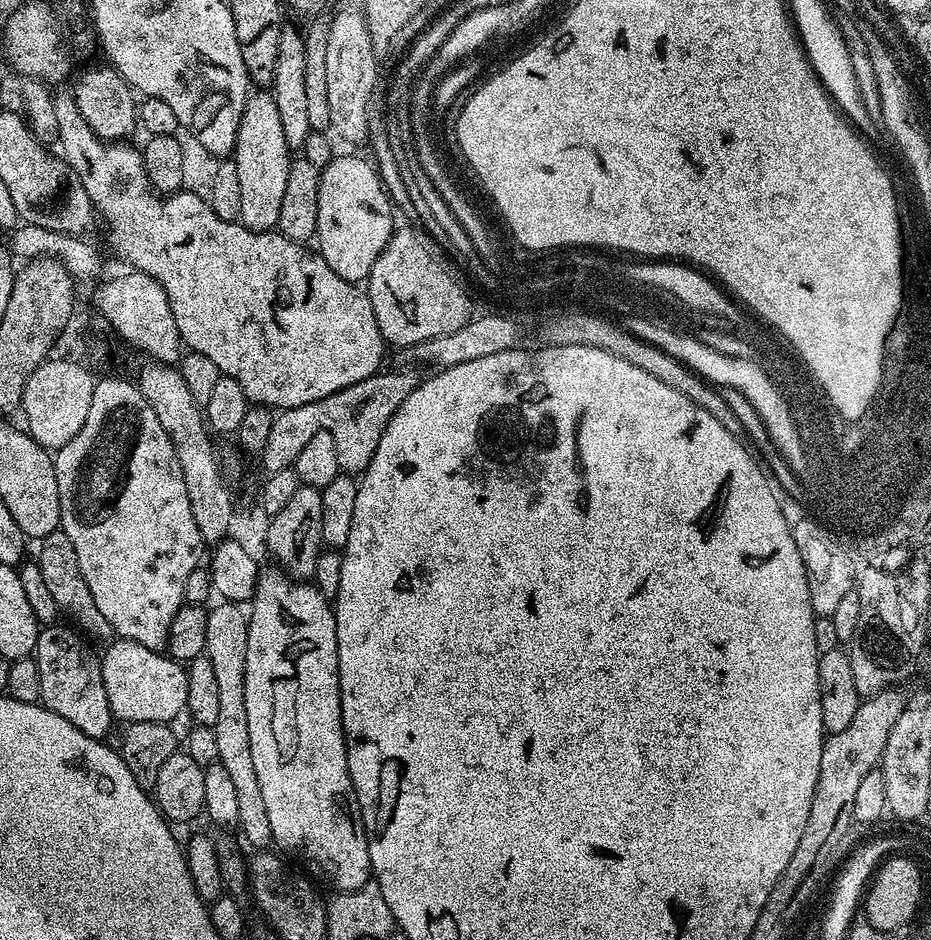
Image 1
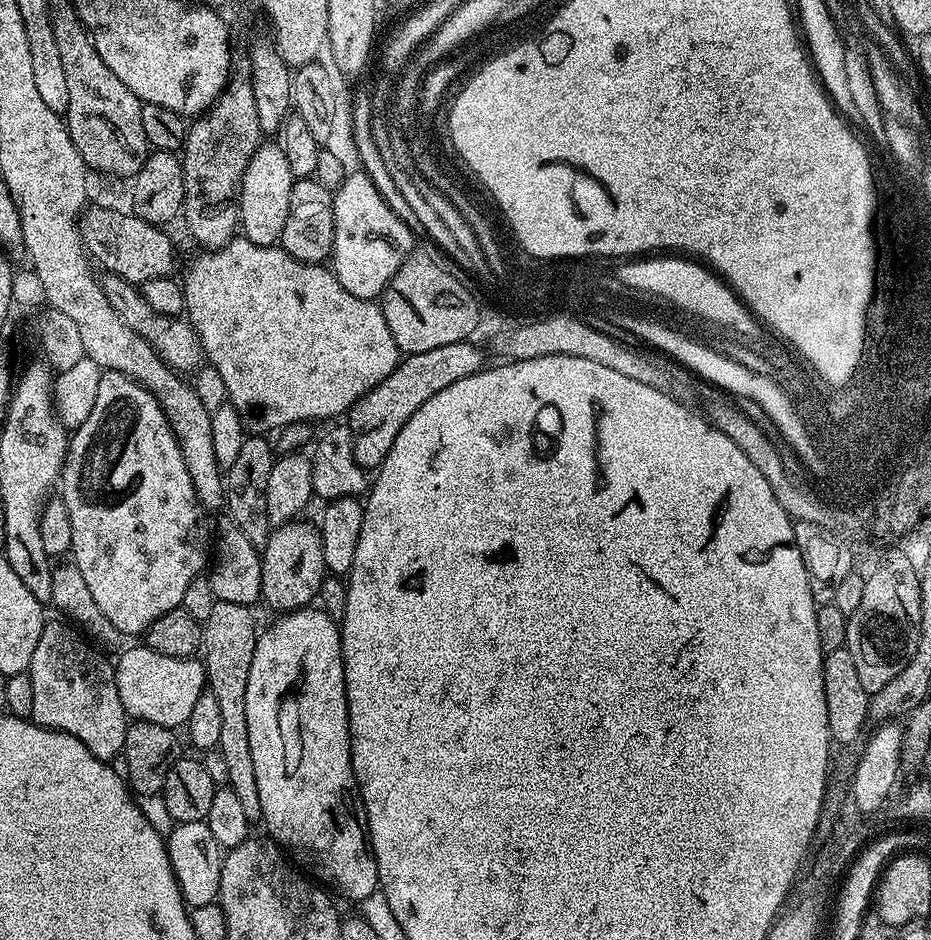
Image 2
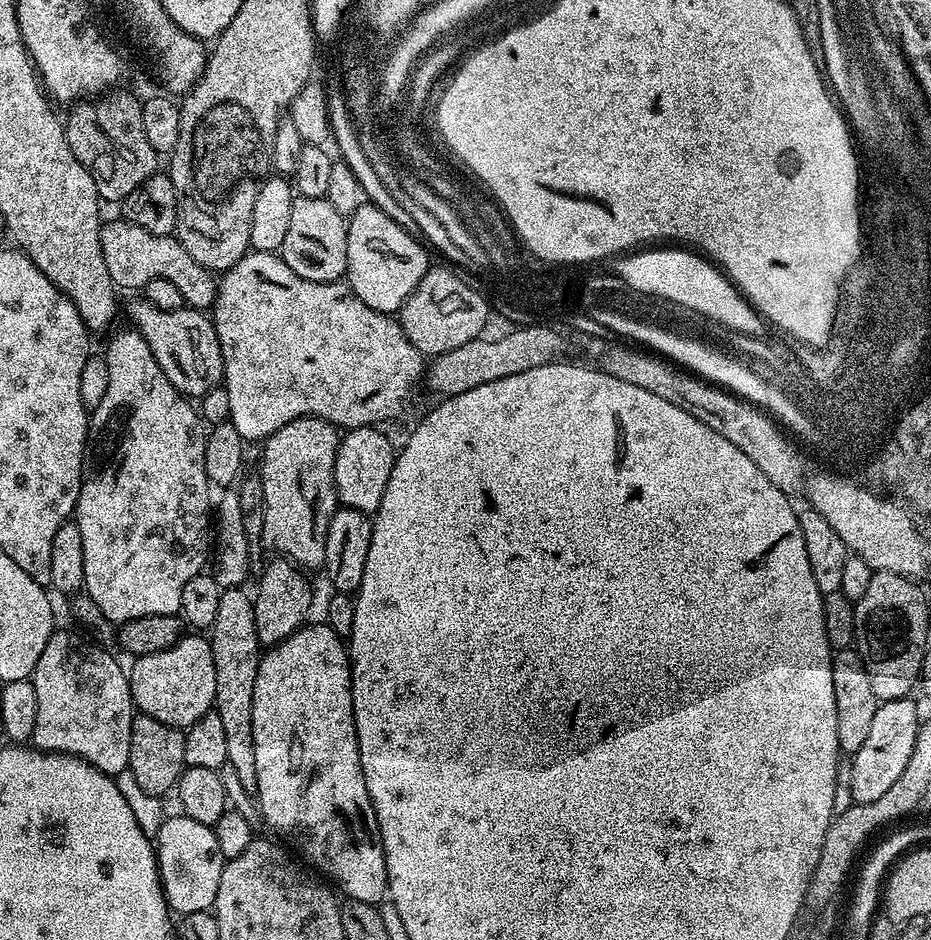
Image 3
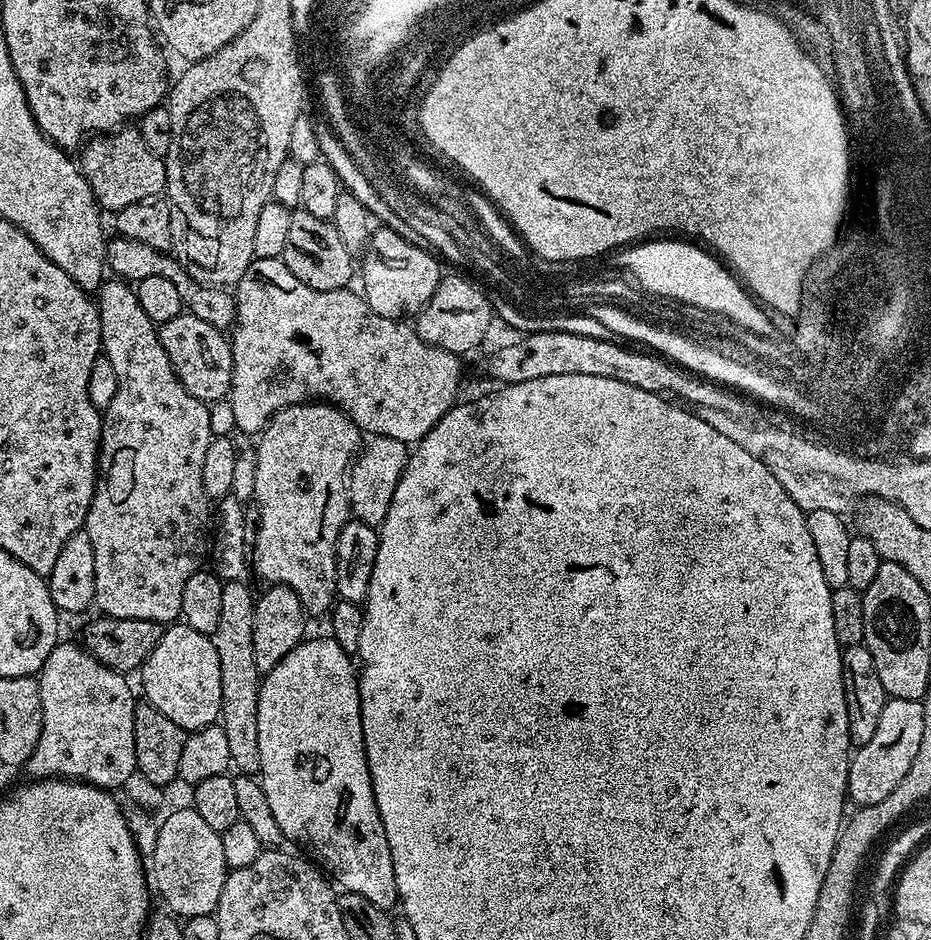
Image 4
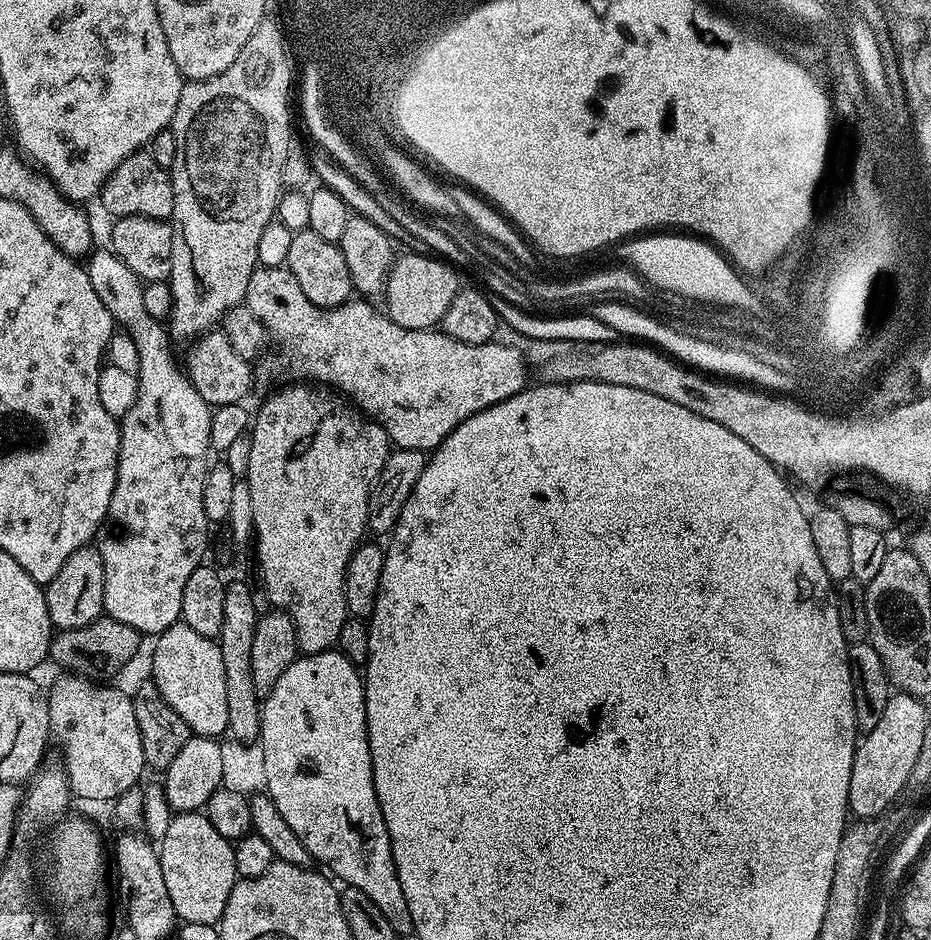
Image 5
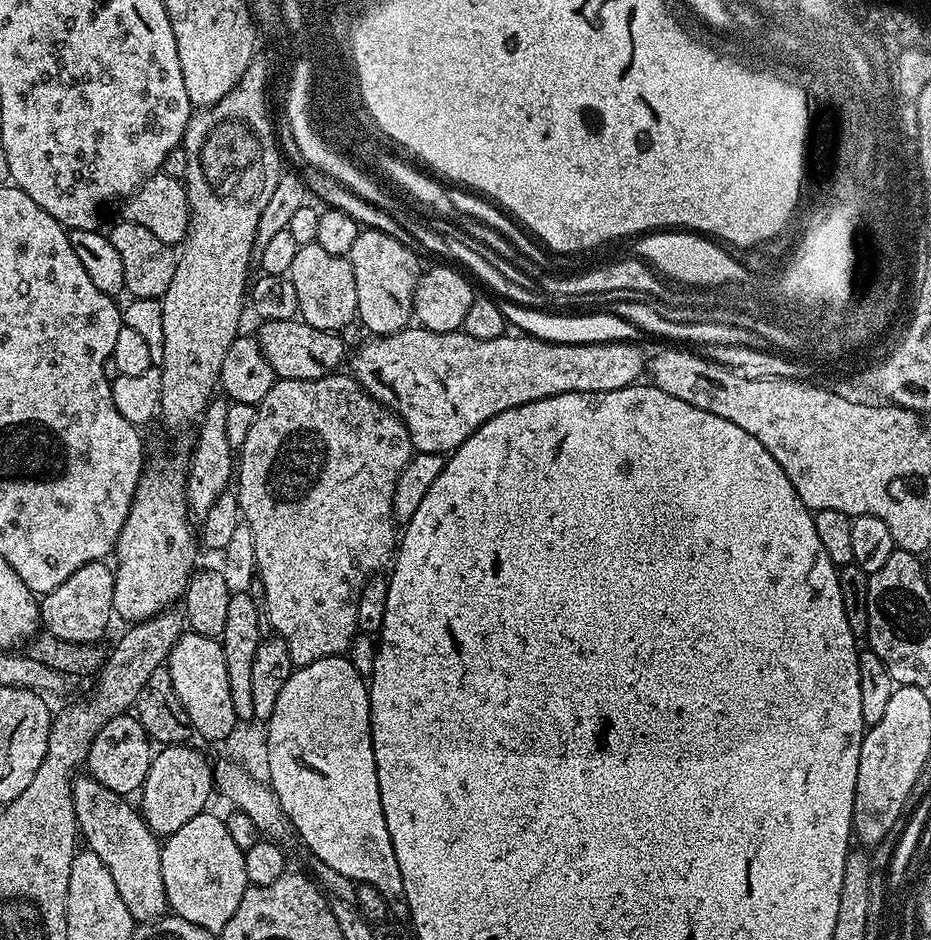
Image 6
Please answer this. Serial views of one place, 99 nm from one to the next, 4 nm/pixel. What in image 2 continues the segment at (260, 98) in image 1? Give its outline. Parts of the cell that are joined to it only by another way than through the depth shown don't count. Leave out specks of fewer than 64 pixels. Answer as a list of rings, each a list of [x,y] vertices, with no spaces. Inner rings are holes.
[[[276,142],[261,143],[254,155],[250,157],[238,189],[238,224],[242,229],[243,239],[254,242],[258,246],[279,245],[283,238],[282,230],[286,227],[286,218],[290,214],[290,190],[294,177],[290,170],[290,162],[286,162],[283,147],[279,143],[272,143]]]

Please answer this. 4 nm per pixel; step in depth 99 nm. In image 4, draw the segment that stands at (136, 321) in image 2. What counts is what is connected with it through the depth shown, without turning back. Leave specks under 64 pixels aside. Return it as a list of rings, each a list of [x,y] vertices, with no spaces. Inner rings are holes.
[[[181,314],[170,318],[170,322],[159,325],[162,350],[170,358],[174,374],[186,386],[194,398],[211,402],[223,400],[232,390],[232,345],[229,337],[221,329],[202,322],[202,318],[191,314]]]

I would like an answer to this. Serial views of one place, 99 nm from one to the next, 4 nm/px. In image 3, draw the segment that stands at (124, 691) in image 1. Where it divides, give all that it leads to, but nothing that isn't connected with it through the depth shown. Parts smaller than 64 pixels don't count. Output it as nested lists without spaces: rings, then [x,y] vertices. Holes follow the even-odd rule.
[[[184,634],[172,648],[158,654],[137,656],[131,661],[128,681],[137,713],[158,718],[171,728],[188,729],[198,718],[213,711],[216,703],[212,645],[200,634]]]

